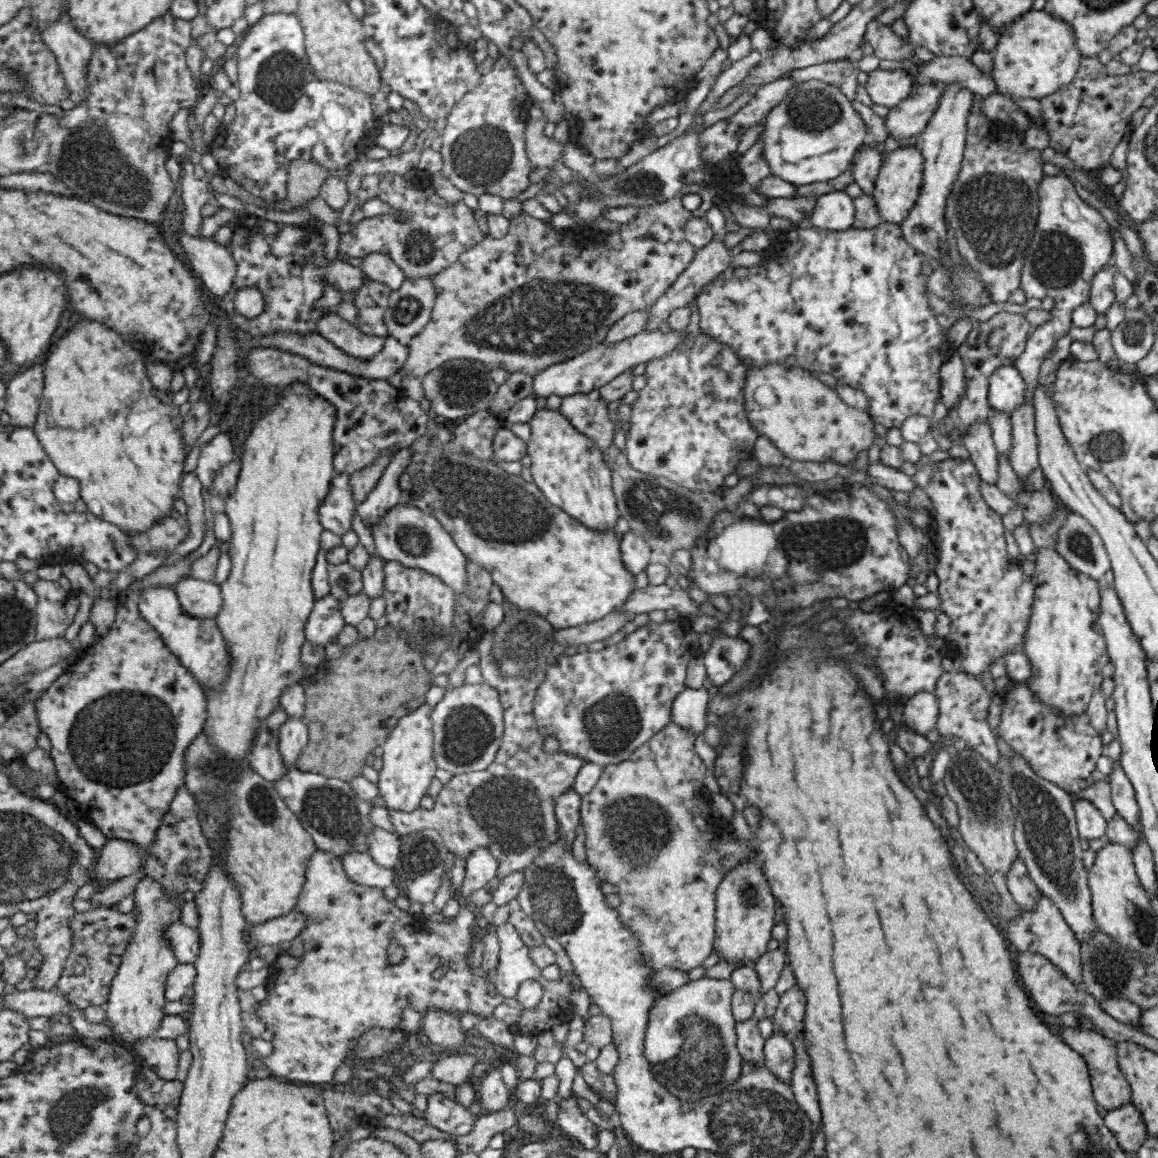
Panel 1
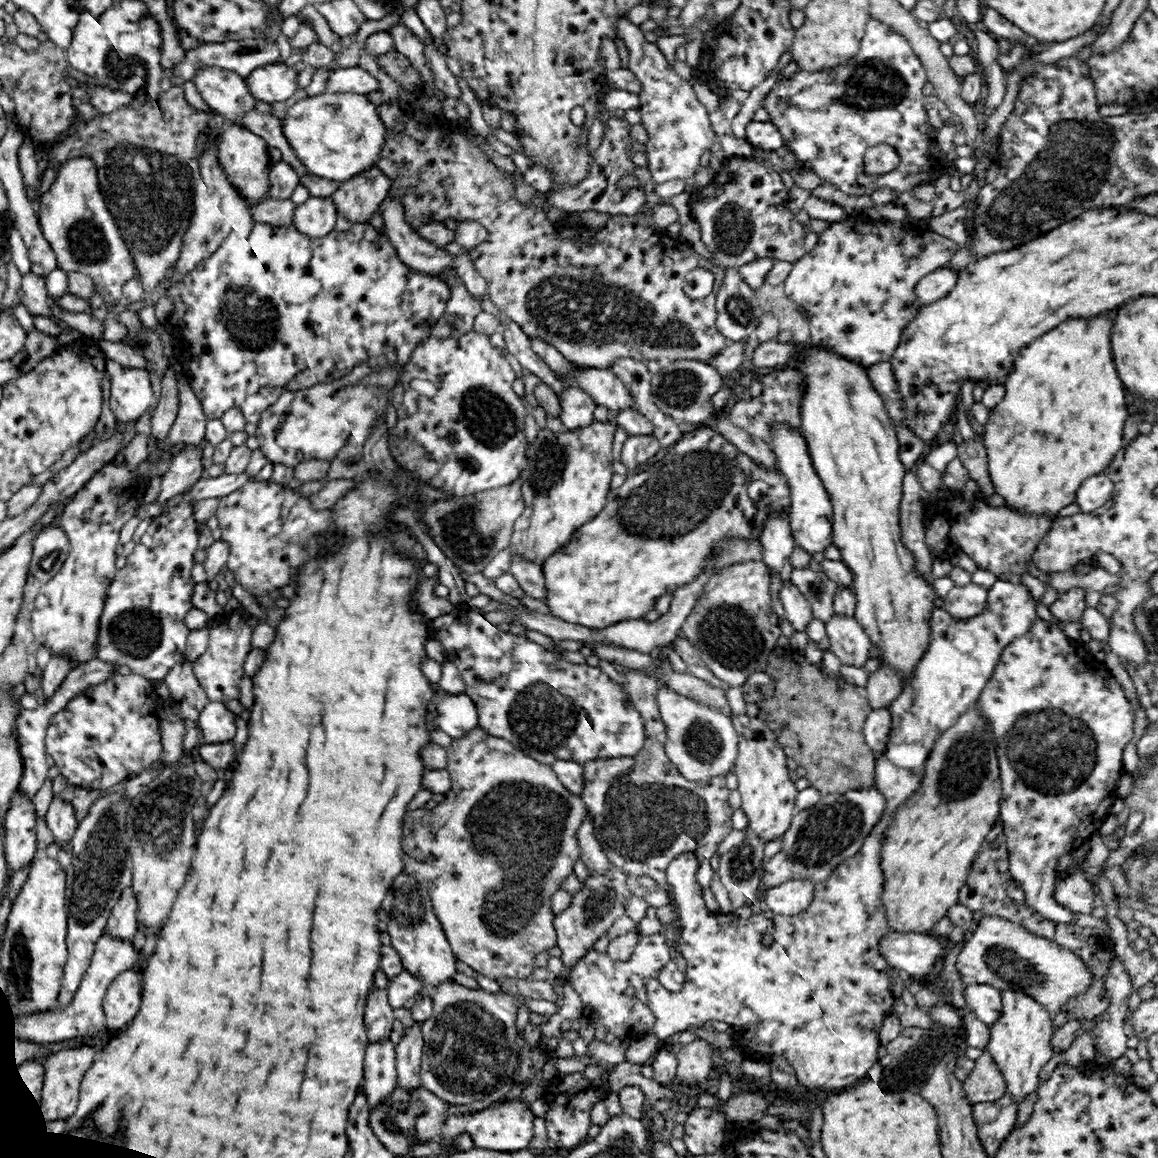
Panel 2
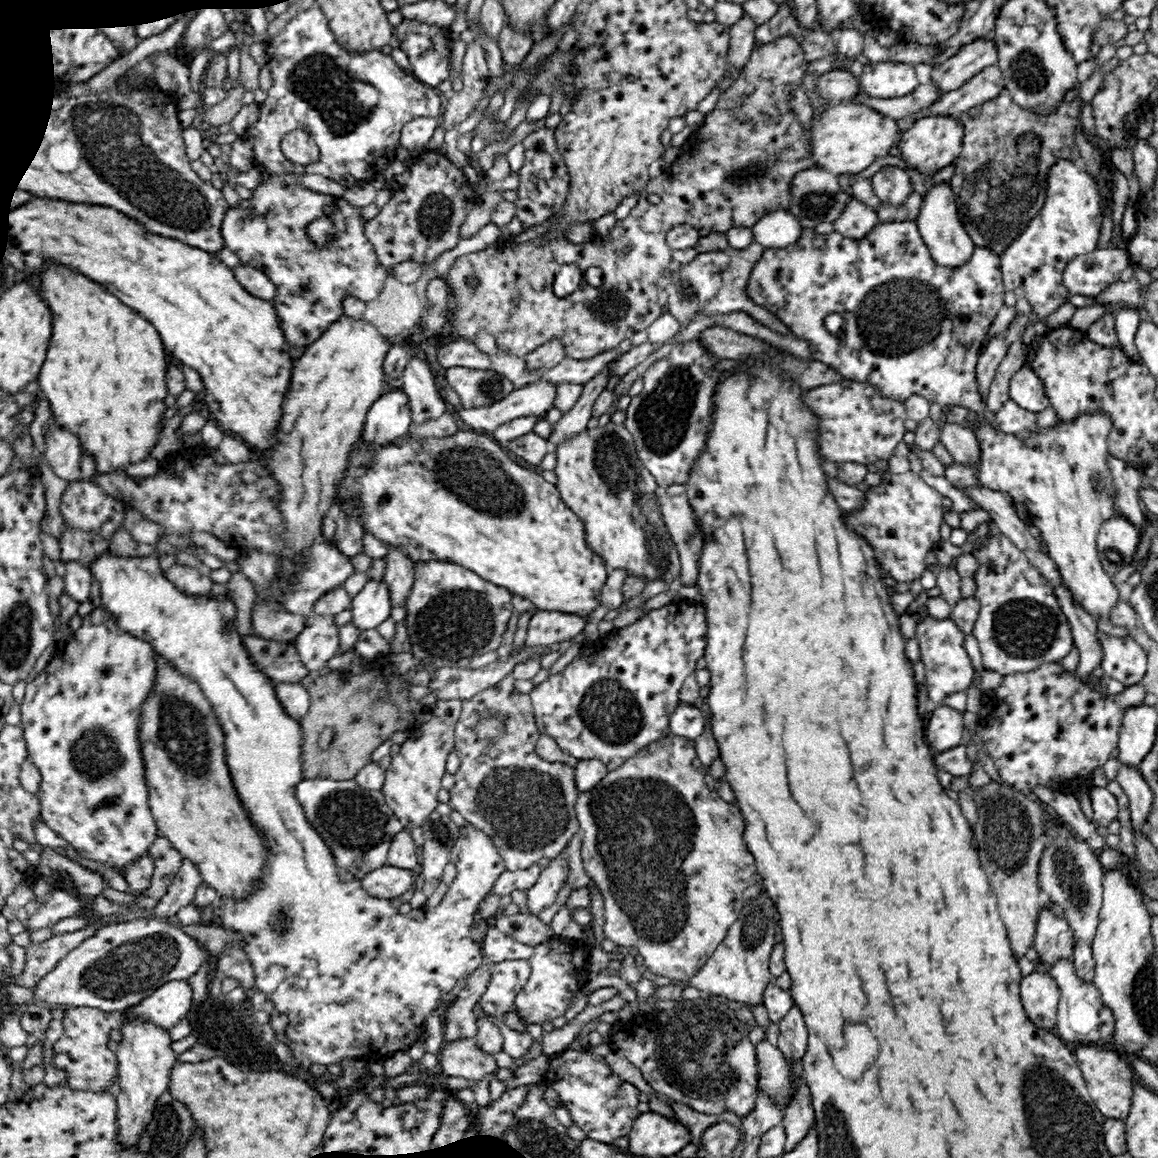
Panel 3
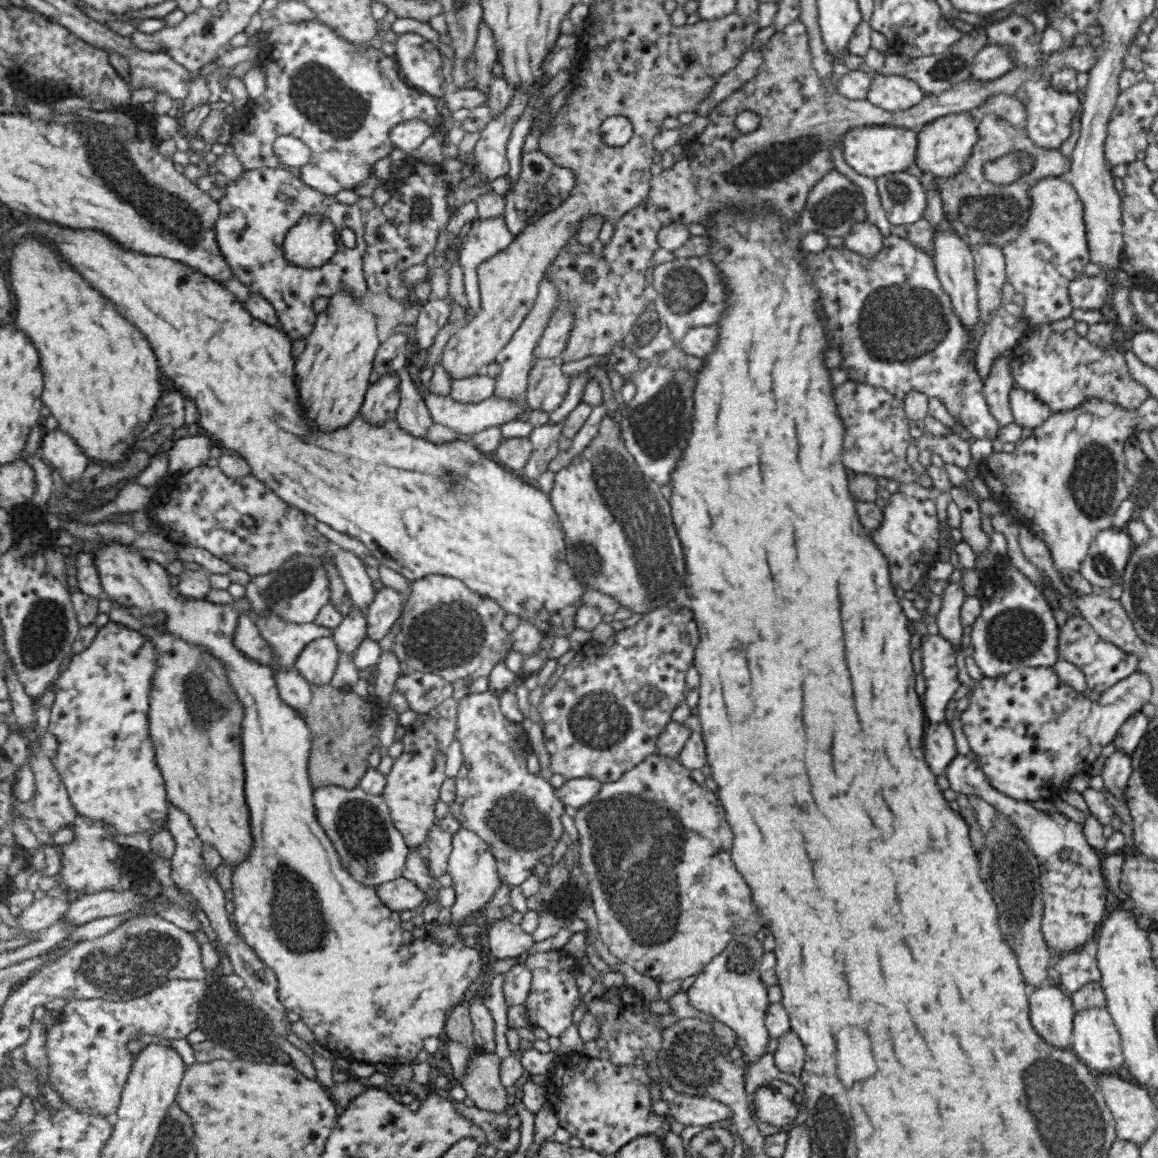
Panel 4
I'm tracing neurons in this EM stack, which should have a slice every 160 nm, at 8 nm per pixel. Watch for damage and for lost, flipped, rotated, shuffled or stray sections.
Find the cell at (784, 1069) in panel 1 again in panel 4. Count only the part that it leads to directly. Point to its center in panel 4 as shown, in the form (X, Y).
(797, 1154)

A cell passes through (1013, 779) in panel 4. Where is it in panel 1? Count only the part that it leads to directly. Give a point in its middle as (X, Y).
(1063, 750)

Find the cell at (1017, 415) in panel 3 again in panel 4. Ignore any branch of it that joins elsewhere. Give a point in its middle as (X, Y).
(996, 387)

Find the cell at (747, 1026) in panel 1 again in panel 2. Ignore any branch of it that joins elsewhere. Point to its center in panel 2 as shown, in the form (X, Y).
(409, 1053)

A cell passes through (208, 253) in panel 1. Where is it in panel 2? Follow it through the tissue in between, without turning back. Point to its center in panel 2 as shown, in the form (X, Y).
(933, 285)

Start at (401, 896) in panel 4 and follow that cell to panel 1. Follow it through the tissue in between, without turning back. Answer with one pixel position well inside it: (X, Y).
(361, 866)

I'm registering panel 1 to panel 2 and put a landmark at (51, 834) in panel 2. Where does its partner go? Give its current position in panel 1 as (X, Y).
(1106, 832)

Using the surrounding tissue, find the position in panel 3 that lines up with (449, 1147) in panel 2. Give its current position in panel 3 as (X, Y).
(723, 1147)

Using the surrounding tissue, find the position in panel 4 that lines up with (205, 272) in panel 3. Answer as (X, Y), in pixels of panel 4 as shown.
(195, 285)

